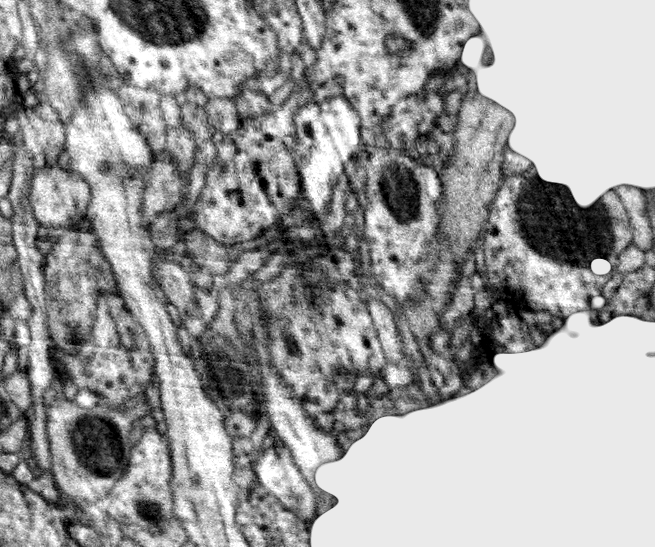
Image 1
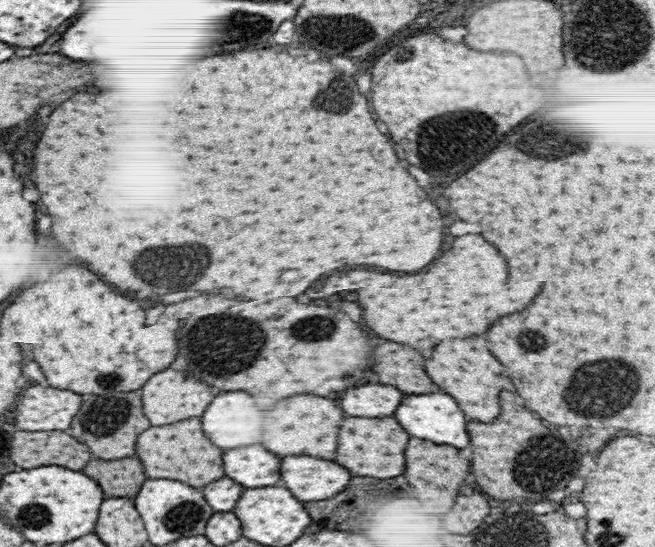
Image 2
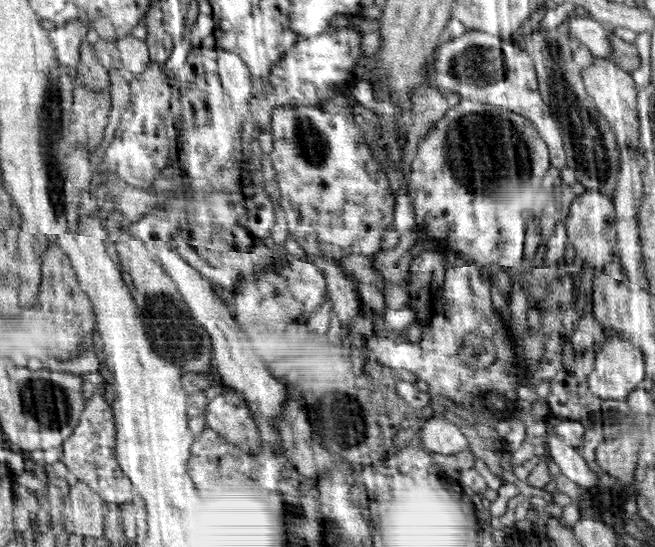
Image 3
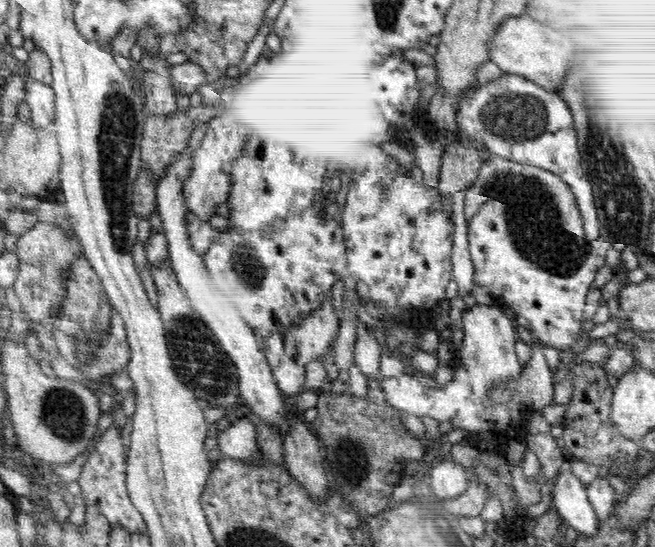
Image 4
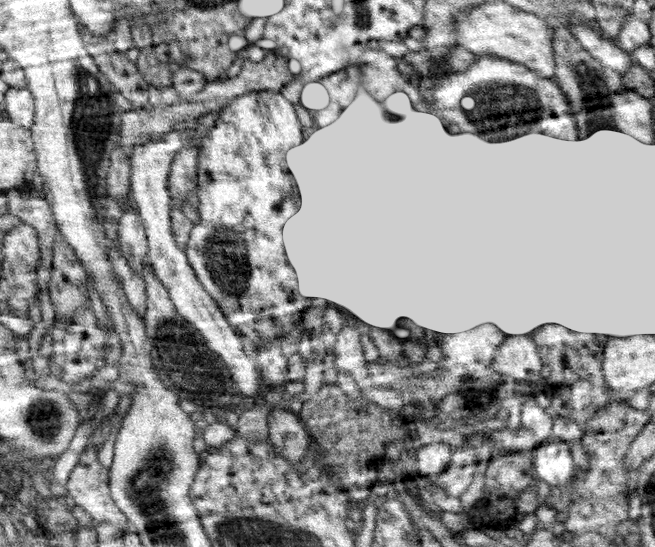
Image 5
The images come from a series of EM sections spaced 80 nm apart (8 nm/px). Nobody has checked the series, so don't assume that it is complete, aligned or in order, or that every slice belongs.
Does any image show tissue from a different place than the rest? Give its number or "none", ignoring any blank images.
2

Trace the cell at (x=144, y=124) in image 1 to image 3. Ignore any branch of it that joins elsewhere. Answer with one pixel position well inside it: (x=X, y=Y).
(x=67, y=39)

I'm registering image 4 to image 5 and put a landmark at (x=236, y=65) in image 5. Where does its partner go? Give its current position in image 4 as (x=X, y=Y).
(x=247, y=56)

